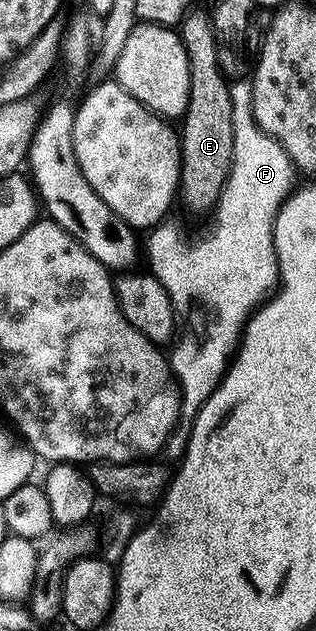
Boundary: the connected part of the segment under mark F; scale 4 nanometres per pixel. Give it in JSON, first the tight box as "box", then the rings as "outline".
{"box":[144,79,296,459],"outline":[[[238,79],[230,85],[230,94],[234,100],[234,106],[232,107],[232,115],[234,116],[234,162],[230,168],[230,177],[226,181],[226,185],[222,189],[222,194],[218,200],[216,206],[216,214],[218,218],[214,221],[214,230],[211,231],[207,237],[202,237],[199,241],[194,241],[189,245],[188,242],[182,238],[182,229],[177,225],[173,219],[167,219],[154,226],[149,230],[147,241],[144,241],[144,257],[150,260],[149,272],[157,277],[158,281],[167,289],[168,295],[171,297],[171,307],[174,309],[174,316],[177,324],[180,326],[180,336],[177,338],[178,349],[169,350],[168,360],[170,362],[170,371],[174,374],[174,380],[178,383],[178,391],[182,395],[182,415],[180,418],[181,423],[175,425],[173,433],[171,433],[168,440],[166,440],[165,452],[171,453],[174,459],[181,458],[182,454],[186,451],[186,444],[190,438],[189,427],[196,419],[196,415],[200,411],[200,407],[210,397],[212,390],[216,388],[222,381],[222,376],[226,373],[226,366],[230,364],[237,348],[238,343],[242,335],[243,329],[246,328],[247,320],[251,313],[267,300],[275,292],[278,285],[278,260],[274,254],[274,220],[278,214],[278,208],[280,208],[286,201],[287,197],[292,192],[292,184],[290,180],[296,177],[296,170],[293,165],[290,164],[290,157],[284,151],[284,147],[280,147],[280,143],[276,143],[268,134],[265,133],[260,126],[254,122],[254,112],[250,106],[250,87],[251,82],[246,79]]]}

